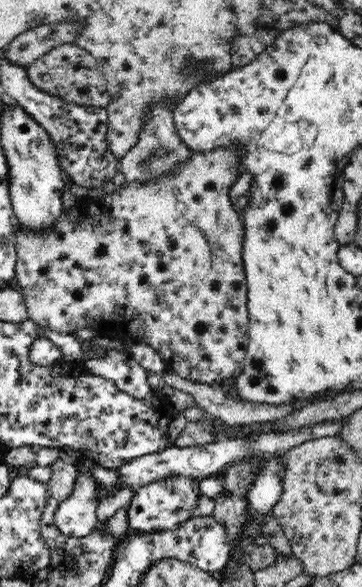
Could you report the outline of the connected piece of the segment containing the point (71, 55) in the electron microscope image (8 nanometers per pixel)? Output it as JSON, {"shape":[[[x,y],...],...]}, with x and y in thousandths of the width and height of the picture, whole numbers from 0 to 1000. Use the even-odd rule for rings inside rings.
{"shape":[[[207,73],[163,75],[91,102],[69,116],[72,131],[94,148],[135,164],[166,165],[182,175],[232,179],[232,182],[254,179],[254,182],[293,184],[304,174],[293,135],[282,128],[268,102],[257,92]]]}

